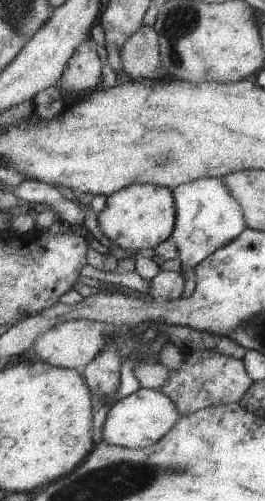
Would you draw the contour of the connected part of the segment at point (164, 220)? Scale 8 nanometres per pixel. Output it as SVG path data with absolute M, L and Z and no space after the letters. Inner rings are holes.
M135 183L108 197L105 210L96 219L103 234L121 248L138 254L138 250L157 248L174 235L178 223L178 200L172 188L151 183Z

